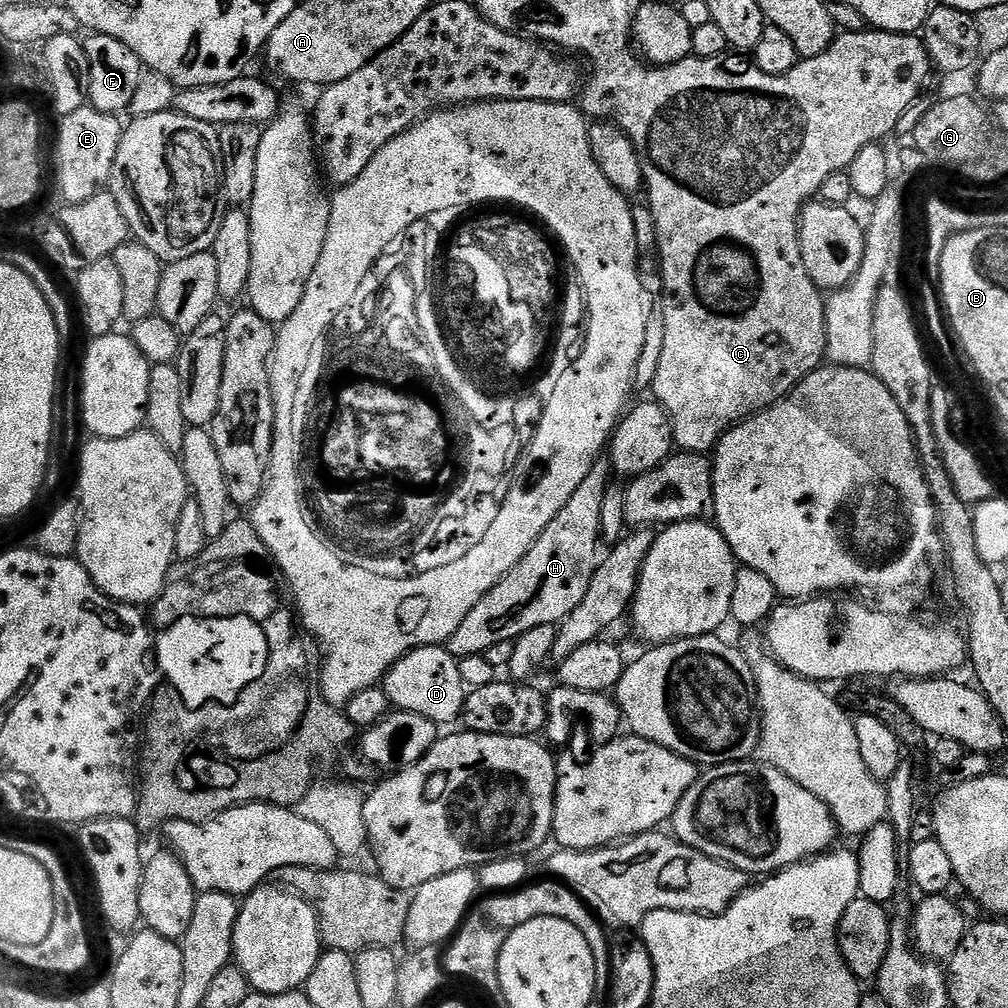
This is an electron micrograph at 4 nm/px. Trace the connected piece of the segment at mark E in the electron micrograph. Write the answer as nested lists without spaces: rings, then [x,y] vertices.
[[[85,106],[59,121],[60,133],[56,136],[56,180],[60,183],[60,192],[67,203],[86,202],[86,198],[97,196],[111,181],[114,158],[118,158],[118,146],[125,129],[120,120],[119,115]]]

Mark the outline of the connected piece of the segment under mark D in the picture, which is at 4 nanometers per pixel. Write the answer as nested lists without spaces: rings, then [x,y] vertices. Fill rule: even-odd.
[[[447,647],[412,649],[393,666],[382,681],[389,705],[401,712],[422,714],[422,718],[430,718],[437,726],[445,726],[451,720],[459,721],[466,695],[462,674],[458,674],[459,665],[459,659],[450,655]]]

